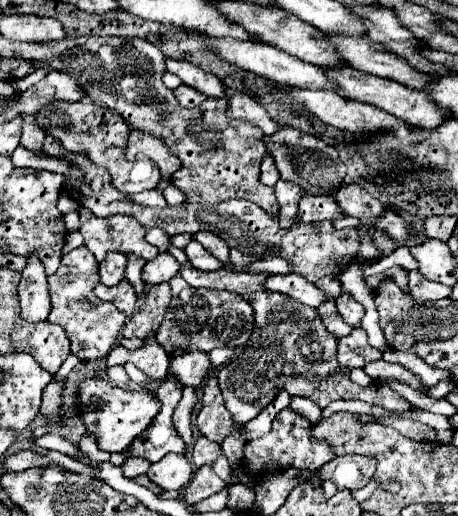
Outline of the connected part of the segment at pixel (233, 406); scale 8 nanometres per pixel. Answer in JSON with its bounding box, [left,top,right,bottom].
[179,261,337,428]

